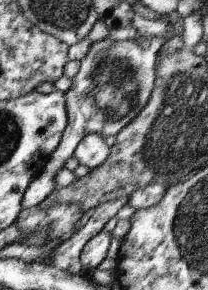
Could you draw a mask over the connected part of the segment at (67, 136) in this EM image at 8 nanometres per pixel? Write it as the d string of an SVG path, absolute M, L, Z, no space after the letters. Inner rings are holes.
M155 36L147 38L147 44L137 44L131 40L115 42L107 46L107 38L93 42L87 54L81 58L79 72L71 78L71 88L65 92L65 110L67 110L67 126L63 130L59 146L53 150L45 170L29 182L21 198L21 210L37 208L55 188L57 170L65 166L65 160L73 156L75 146L89 134L115 136L121 128L125 128L139 110L147 104L153 84L155 84L155 70L157 70L157 52L163 48L165 38Z

